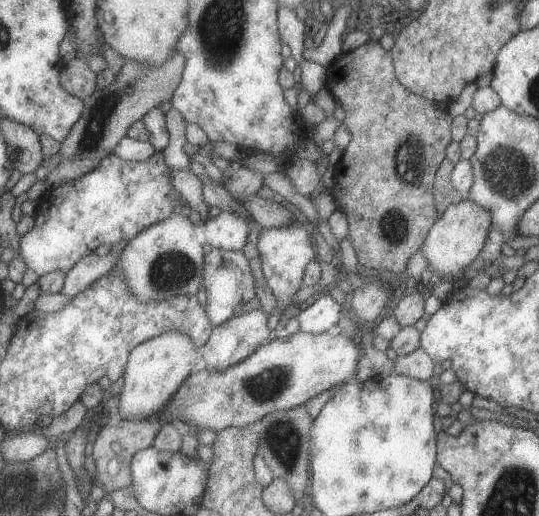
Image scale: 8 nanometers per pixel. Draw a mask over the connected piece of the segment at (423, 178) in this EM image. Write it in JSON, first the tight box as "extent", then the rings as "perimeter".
{"extent":[326,39,453,275],"perimeter":[[[370,39],[366,44],[355,48],[355,50],[351,50],[349,53],[341,53],[328,67],[326,82],[326,88],[331,95],[333,95],[335,102],[346,112],[344,124],[349,128],[352,135],[351,143],[344,149],[343,155],[341,156],[341,162],[333,167],[334,186],[331,188],[333,199],[335,200],[337,208],[340,209],[348,219],[347,232],[350,234],[351,243],[353,243],[360,265],[367,268],[369,271],[388,271],[389,273],[399,275],[399,273],[406,272],[407,264],[411,256],[414,256],[422,249],[428,233],[439,218],[434,202],[434,181],[439,166],[445,160],[446,149],[452,142],[451,128],[453,119],[447,107],[441,107],[434,104],[432,101],[415,95],[398,82],[391,54],[380,46],[379,41]]]}

